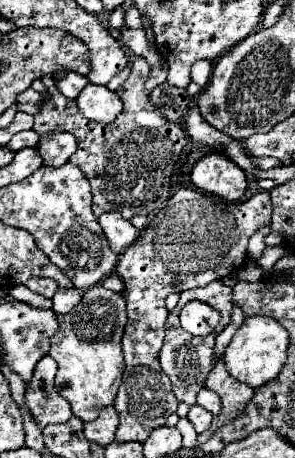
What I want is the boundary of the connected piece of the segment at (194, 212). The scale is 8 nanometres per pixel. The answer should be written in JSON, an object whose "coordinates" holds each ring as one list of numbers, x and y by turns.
{"coordinates":[[180,188,168,204,150,220,138,240,120,254,116,274,124,282,128,320,122,336,126,370,114,402,120,416,116,430,118,442,144,442,152,428,158,428,176,412,178,400,166,372,158,364,158,352,164,340,164,322,168,310,164,300,172,292,184,292,222,280,244,266,248,258,248,240,260,228,268,226,272,204,268,192,258,192,246,202,228,202,212,194,200,194,194,188]]}

